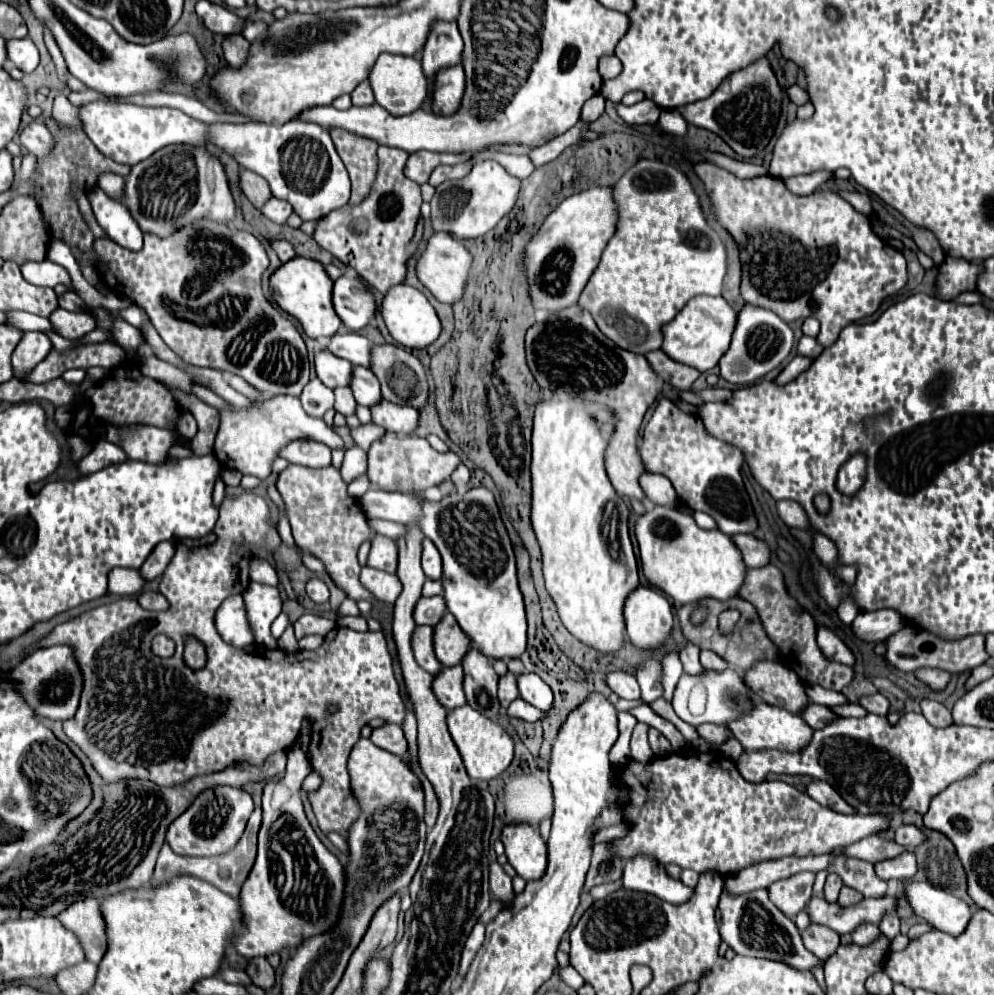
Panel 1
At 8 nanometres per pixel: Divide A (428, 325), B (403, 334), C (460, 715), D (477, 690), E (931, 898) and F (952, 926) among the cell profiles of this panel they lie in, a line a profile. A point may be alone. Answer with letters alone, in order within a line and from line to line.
A B
C
D
E F

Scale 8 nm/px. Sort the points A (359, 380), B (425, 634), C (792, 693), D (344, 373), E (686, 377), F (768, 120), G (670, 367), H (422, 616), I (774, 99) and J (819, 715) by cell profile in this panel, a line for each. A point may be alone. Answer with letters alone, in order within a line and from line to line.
A
B
C
D
E G
F I
H
J

